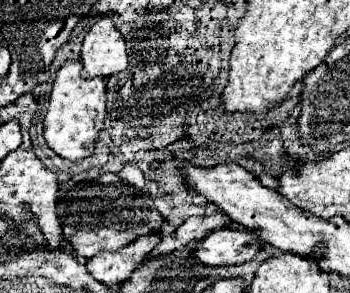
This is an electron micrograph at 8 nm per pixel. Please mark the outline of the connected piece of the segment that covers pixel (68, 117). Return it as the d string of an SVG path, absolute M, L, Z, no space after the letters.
M68 60L56 72L50 106L44 118L44 138L48 146L66 160L82 160L94 152L94 142L106 118L106 82L104 78L82 78L82 62Z

